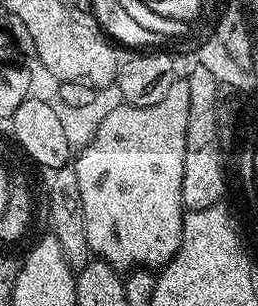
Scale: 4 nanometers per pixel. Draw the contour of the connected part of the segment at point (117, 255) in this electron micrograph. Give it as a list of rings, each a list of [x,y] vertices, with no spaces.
[[[118,104],[99,122],[91,143],[76,153],[73,165],[77,172],[77,188],[81,192],[81,208],[85,216],[85,232],[89,236],[92,255],[108,262],[120,272],[132,268],[162,268],[173,260],[181,248],[183,201],[181,180],[185,172],[185,132],[183,126],[165,126],[165,114],[147,114],[145,108]]]

